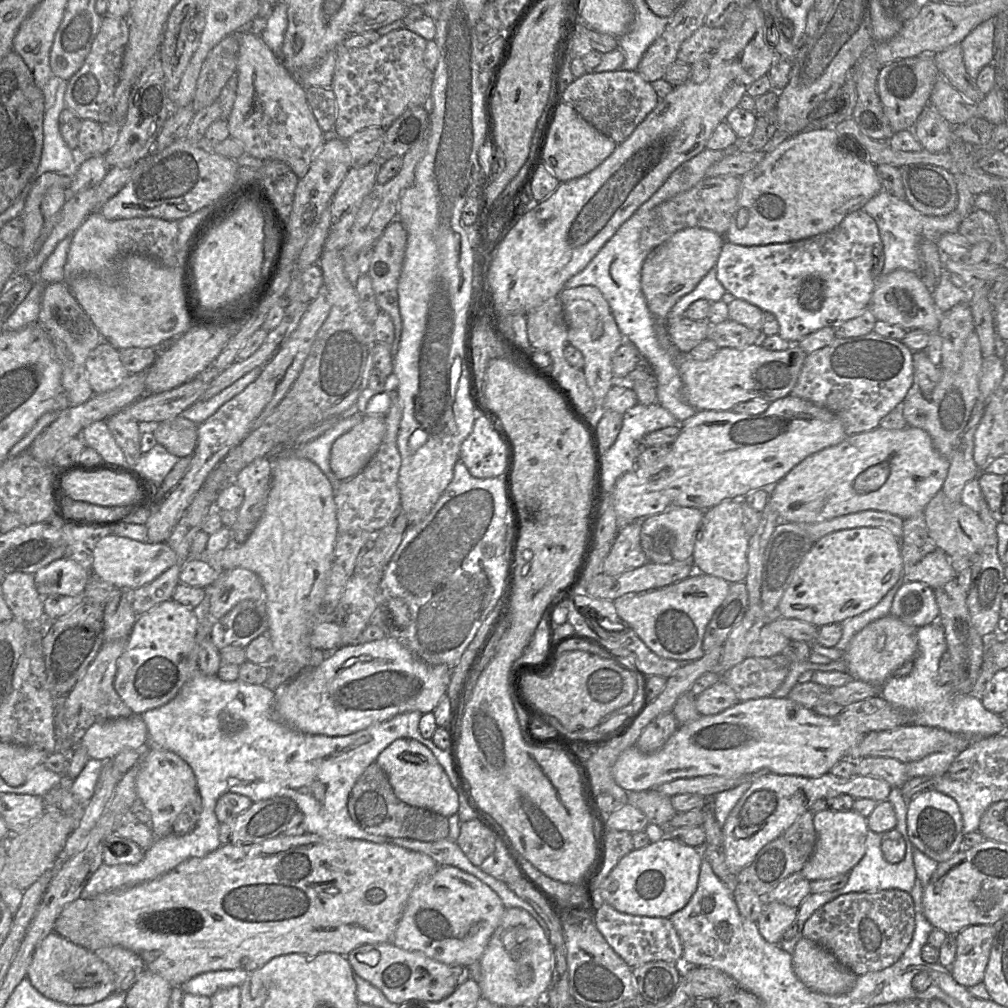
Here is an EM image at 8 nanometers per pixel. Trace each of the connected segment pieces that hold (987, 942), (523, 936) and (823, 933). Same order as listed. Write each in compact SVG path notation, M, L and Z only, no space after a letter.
M992 924L971 925L954 935L956 958L950 972L958 984L968 988L984 981L995 935L996 929Z
M505 908L479 962L481 996L496 1007L536 1006L544 999L552 980L553 952L549 937L521 908Z
M898 889L850 892L818 908L804 924L802 935L829 950L843 966L860 976L881 971L900 959L912 941L915 914L911 893Z

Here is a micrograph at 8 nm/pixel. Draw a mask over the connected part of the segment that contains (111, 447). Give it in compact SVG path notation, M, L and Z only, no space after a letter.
M97 420L85 427L80 437L86 447L96 450L107 462L126 465L124 452L117 444L105 420Z

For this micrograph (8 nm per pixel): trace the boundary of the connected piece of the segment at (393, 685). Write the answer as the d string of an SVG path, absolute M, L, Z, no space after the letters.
M396 634L375 641L343 645L327 653L317 666L304 669L275 690L275 711L289 726L308 734L346 736L382 722L397 714L418 711L433 712L446 694L451 669L446 665L429 665L417 659Z

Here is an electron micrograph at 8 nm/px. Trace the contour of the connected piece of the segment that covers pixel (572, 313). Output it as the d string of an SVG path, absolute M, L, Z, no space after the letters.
M591 285L564 288L559 294L567 324L568 344L581 351L584 357L583 372L597 406L614 384L612 357L625 342L601 291Z

